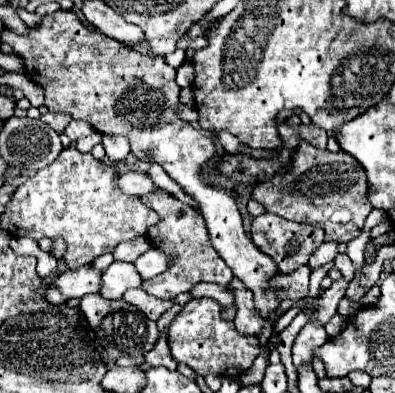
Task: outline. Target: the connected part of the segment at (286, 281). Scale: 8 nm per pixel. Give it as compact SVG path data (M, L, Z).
M303 266L293 274L277 274L273 282L277 282L279 300L303 300L309 292L309 268Z

